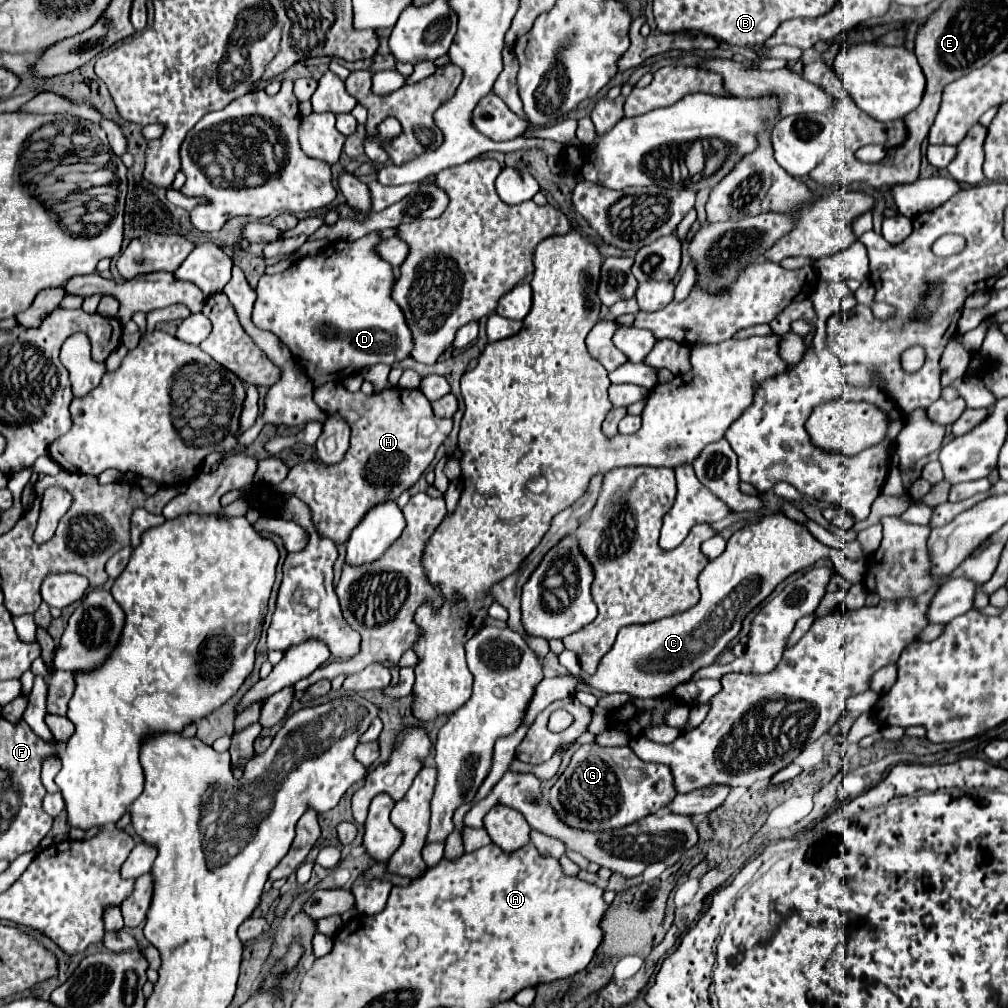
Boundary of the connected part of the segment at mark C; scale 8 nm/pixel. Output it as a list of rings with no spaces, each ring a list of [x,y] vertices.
[[[785,514],[763,516],[759,522],[741,528],[729,538],[725,552],[711,560],[699,574],[701,598],[695,608],[659,622],[625,626],[619,630],[613,648],[605,654],[597,672],[591,676],[583,678],[565,674],[543,678],[525,712],[525,724],[529,726],[535,722],[537,714],[551,702],[575,694],[577,684],[587,684],[603,694],[623,692],[631,698],[643,698],[649,694],[657,698],[669,694],[677,684],[689,682],[697,670],[715,662],[717,654],[721,654],[721,650],[739,634],[743,618],[761,604],[779,582],[797,570],[813,566],[821,558],[833,560],[835,572],[851,584],[859,584],[867,572],[865,560],[851,560],[841,550],[823,546],[801,524],[785,518]]]

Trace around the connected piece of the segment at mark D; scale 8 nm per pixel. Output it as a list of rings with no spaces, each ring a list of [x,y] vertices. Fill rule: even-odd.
[[[371,232],[359,240],[339,240],[333,244],[333,254],[319,254],[311,258],[295,260],[285,272],[267,276],[263,274],[257,284],[257,300],[253,306],[253,322],[259,330],[273,332],[287,348],[291,356],[313,382],[313,388],[319,388],[327,382],[339,382],[351,372],[359,372],[373,364],[397,364],[411,354],[413,338],[405,324],[403,312],[395,306],[391,298],[393,270],[379,258],[373,250],[379,242],[379,234]]]

